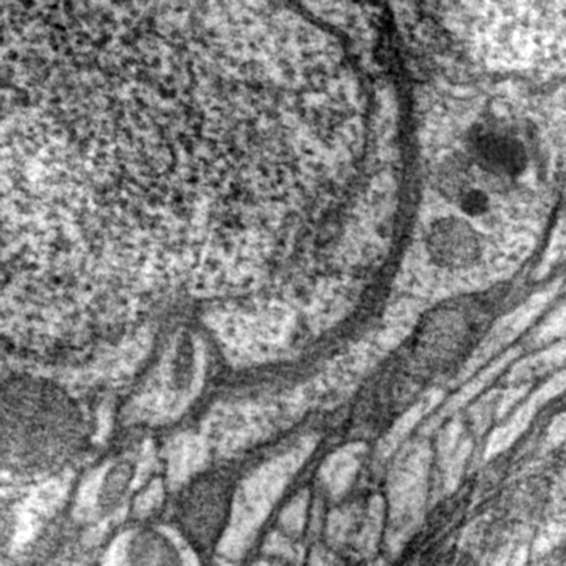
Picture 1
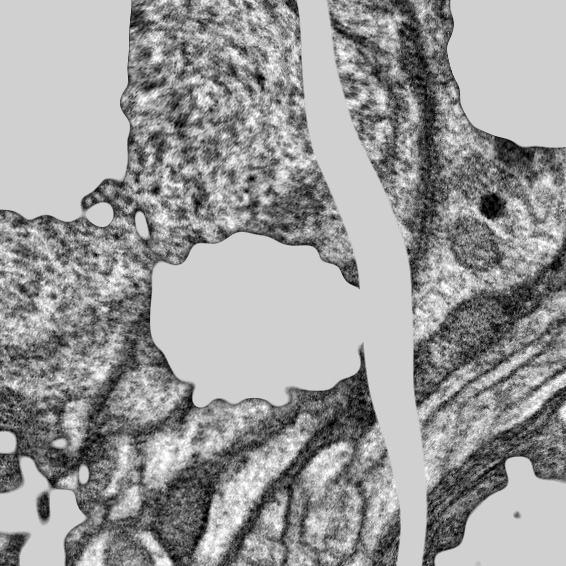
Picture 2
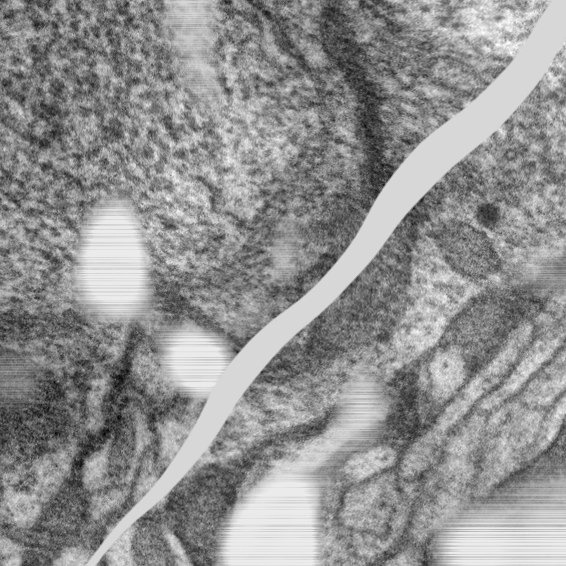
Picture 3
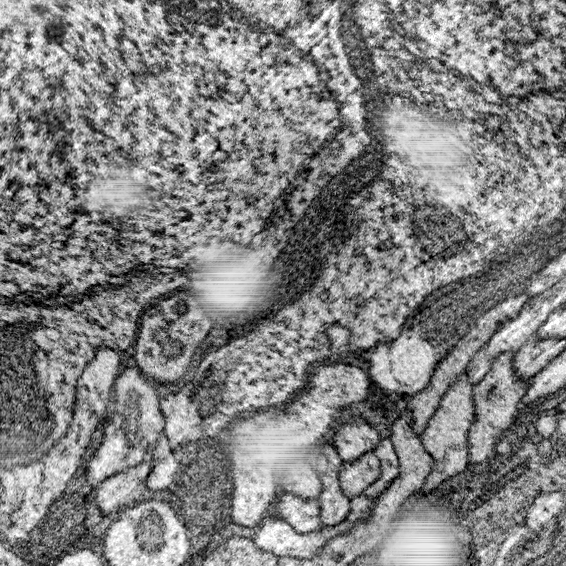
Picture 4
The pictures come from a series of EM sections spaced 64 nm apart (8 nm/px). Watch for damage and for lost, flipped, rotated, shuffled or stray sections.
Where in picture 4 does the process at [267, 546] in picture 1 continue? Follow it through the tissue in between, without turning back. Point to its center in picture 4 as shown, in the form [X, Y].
[303, 514]

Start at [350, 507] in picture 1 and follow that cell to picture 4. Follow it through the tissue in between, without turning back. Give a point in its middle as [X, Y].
[354, 477]

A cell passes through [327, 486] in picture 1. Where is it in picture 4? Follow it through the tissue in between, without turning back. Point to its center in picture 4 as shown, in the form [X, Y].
[358, 436]

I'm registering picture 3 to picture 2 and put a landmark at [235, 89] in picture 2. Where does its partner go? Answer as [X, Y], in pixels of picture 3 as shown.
[202, 95]

